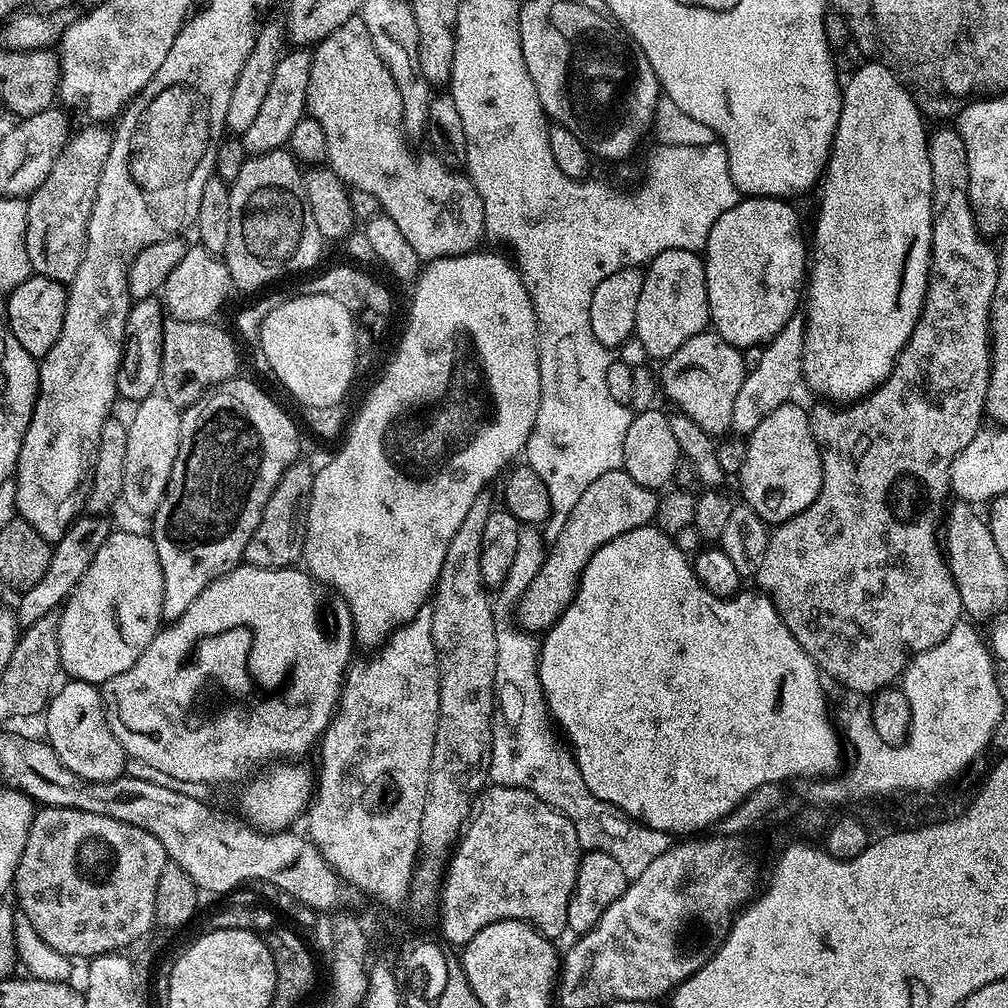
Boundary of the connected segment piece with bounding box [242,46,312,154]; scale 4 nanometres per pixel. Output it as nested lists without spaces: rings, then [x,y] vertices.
[[[304,46],[293,47],[281,56],[278,70],[274,70],[274,82],[262,102],[262,111],[254,117],[253,124],[242,134],[244,149],[250,154],[273,152],[275,148],[284,148],[287,145],[294,126],[298,126],[298,122],[306,114],[306,86],[310,86],[311,65],[312,52]]]

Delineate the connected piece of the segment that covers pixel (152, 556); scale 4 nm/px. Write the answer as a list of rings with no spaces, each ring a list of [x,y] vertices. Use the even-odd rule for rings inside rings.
[[[112,531],[106,542],[98,546],[98,554],[94,554],[94,562],[86,566],[86,574],[82,574],[82,578],[59,609],[58,654],[63,675],[102,686],[110,678],[114,678],[114,674],[122,674],[122,670],[130,670],[130,666],[138,662],[138,654],[142,654],[142,650],[150,646],[150,642],[162,627],[163,589],[162,562],[158,562],[158,550],[154,546],[151,535]]]

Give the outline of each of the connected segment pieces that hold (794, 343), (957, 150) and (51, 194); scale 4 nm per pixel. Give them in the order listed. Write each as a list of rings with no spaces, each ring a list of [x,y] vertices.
[[[797,314],[791,316],[782,326],[780,333],[763,345],[762,362],[758,366],[747,369],[742,390],[738,390],[738,398],[734,398],[734,414],[731,431],[736,434],[751,434],[766,418],[766,414],[774,414],[778,406],[789,403],[793,399],[792,391],[802,380],[802,364],[804,358],[804,323],[805,317]]]
[[[955,127],[940,128],[931,133],[928,153],[932,167],[932,263],[928,265],[928,289],[924,295],[924,309],[920,311],[920,317],[906,346],[896,355],[896,365],[893,366],[892,373],[877,388],[860,400],[849,403],[847,407],[837,406],[832,402],[816,402],[820,404],[810,408],[808,425],[822,458],[822,490],[818,498],[814,498],[814,502],[810,502],[810,506],[802,510],[802,514],[771,529],[766,555],[754,577],[755,583],[760,583],[757,584],[759,591],[774,602],[782,622],[786,622],[786,630],[790,630],[790,634],[798,638],[798,646],[802,646],[802,650],[810,654],[821,673],[827,679],[829,676],[830,679],[837,680],[842,687],[849,688],[852,692],[868,692],[867,694],[875,694],[881,688],[895,685],[903,677],[913,654],[930,650],[930,646],[938,646],[938,642],[942,642],[942,638],[946,638],[946,634],[950,634],[950,630],[954,630],[954,626],[961,623],[964,604],[960,600],[958,586],[954,586],[948,561],[944,558],[938,529],[950,500],[950,470],[954,466],[954,458],[958,458],[958,454],[962,454],[962,450],[966,450],[966,446],[974,442],[985,423],[984,400],[988,397],[992,373],[992,299],[998,282],[1000,257],[997,249],[993,245],[991,248],[984,241],[987,239],[982,235],[976,224],[976,215],[972,212],[972,203],[968,197],[966,142],[962,142]]]
[[[88,126],[78,136],[73,135],[58,154],[46,182],[27,197],[26,254],[32,263],[33,273],[57,280],[67,285],[78,274],[86,250],[90,210],[94,210],[94,198],[98,194],[98,182],[102,178],[102,166],[106,166],[106,154],[110,154],[112,132],[104,126]]]

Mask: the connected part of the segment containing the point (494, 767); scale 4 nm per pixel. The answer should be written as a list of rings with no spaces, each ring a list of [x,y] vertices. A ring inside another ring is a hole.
[[[536,526],[521,527],[518,550],[514,553],[514,562],[510,562],[510,574],[494,596],[494,611],[500,619],[496,622],[496,706],[488,778],[492,784],[533,792],[538,798],[542,798],[542,802],[557,808],[574,826],[581,849],[610,854],[610,858],[615,858],[622,865],[622,870],[626,870],[629,881],[633,881],[638,878],[638,874],[642,874],[642,870],[650,866],[650,862],[654,862],[654,858],[667,851],[670,847],[669,833],[654,830],[635,820],[633,816],[626,815],[609,800],[599,800],[597,796],[590,794],[586,782],[582,782],[582,774],[575,758],[550,723],[548,704],[540,685],[540,644],[537,637],[524,631],[511,619],[504,620],[504,615],[507,612],[509,615],[510,609],[519,604],[522,594],[526,594],[526,586],[534,582],[545,555],[546,541],[541,529]]]

